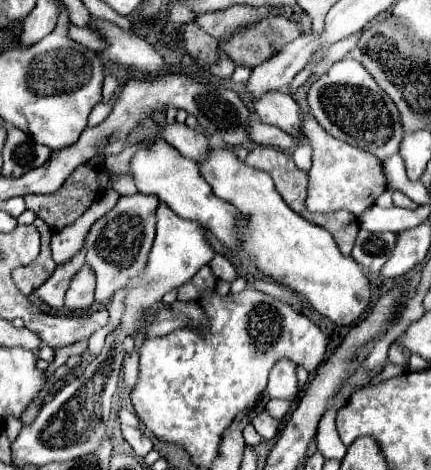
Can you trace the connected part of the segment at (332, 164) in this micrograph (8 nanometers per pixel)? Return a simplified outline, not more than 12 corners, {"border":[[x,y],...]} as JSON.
{"border":[[310,114],[310,212],[360,216],[384,194],[382,162]]}

